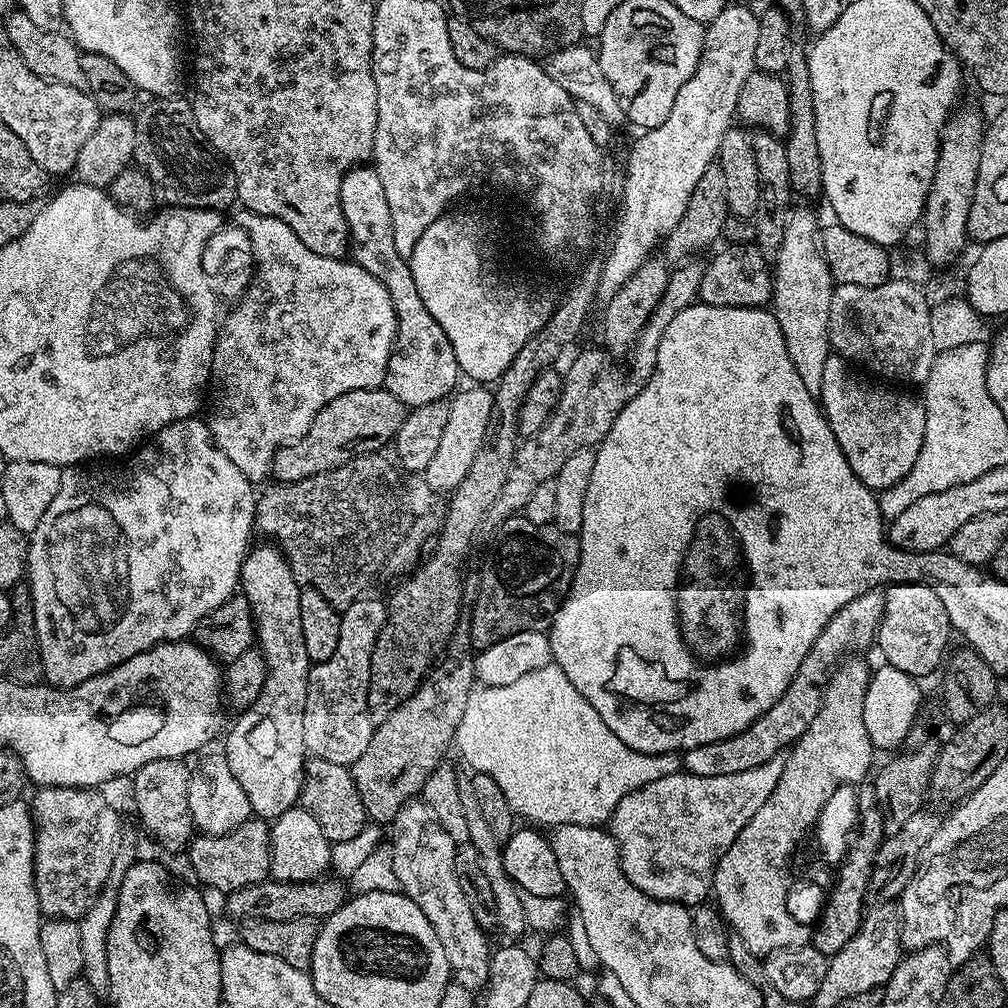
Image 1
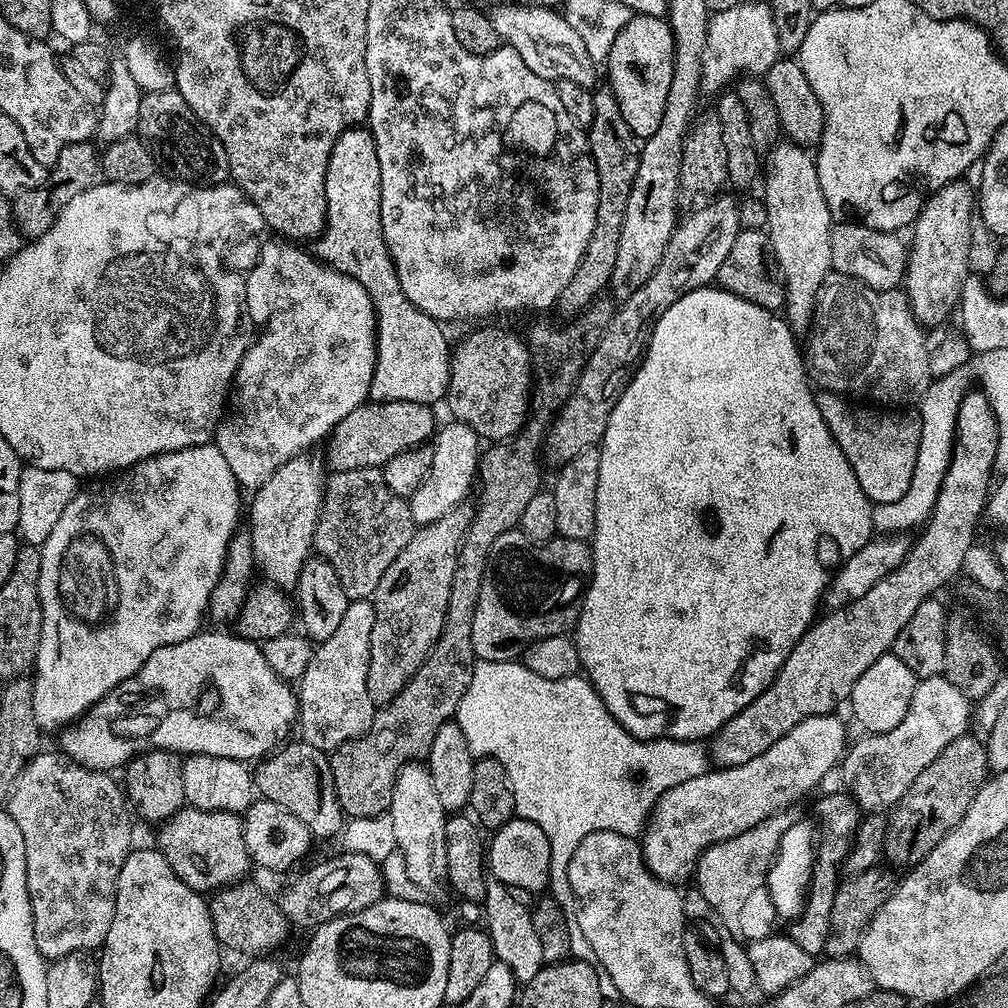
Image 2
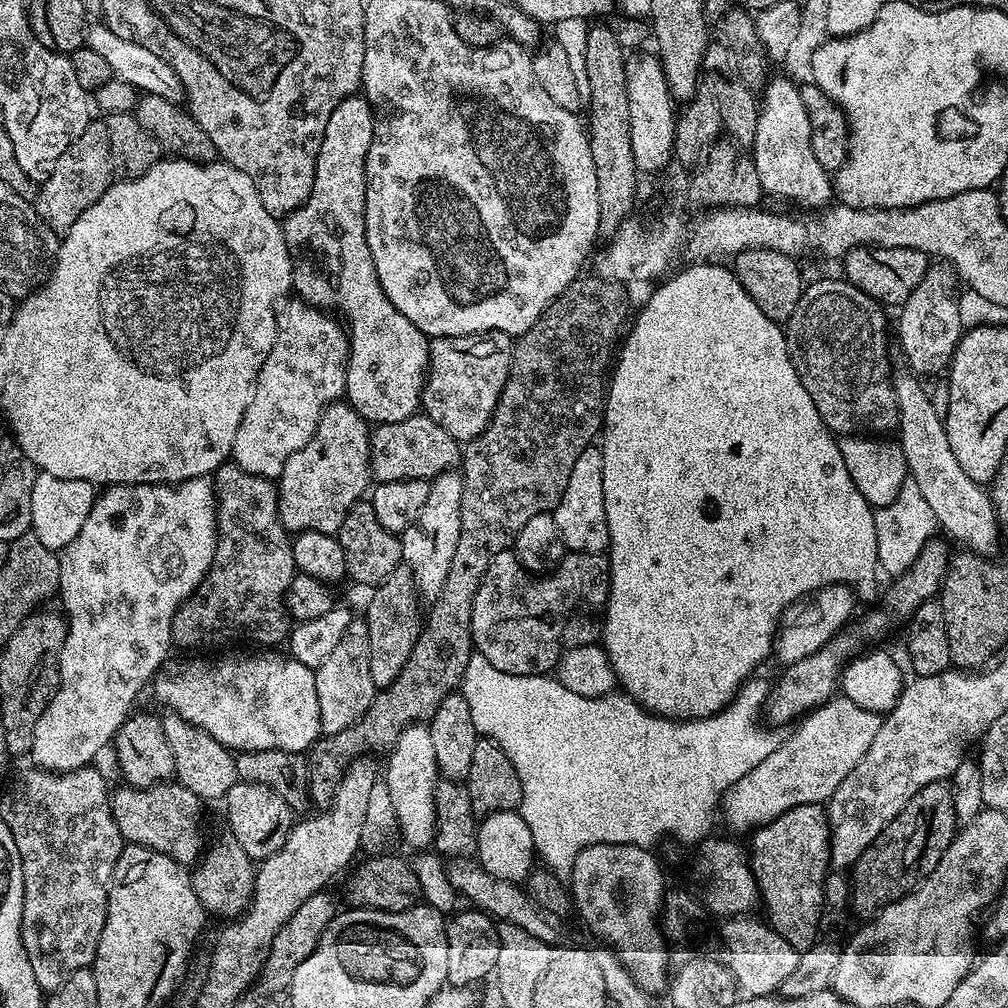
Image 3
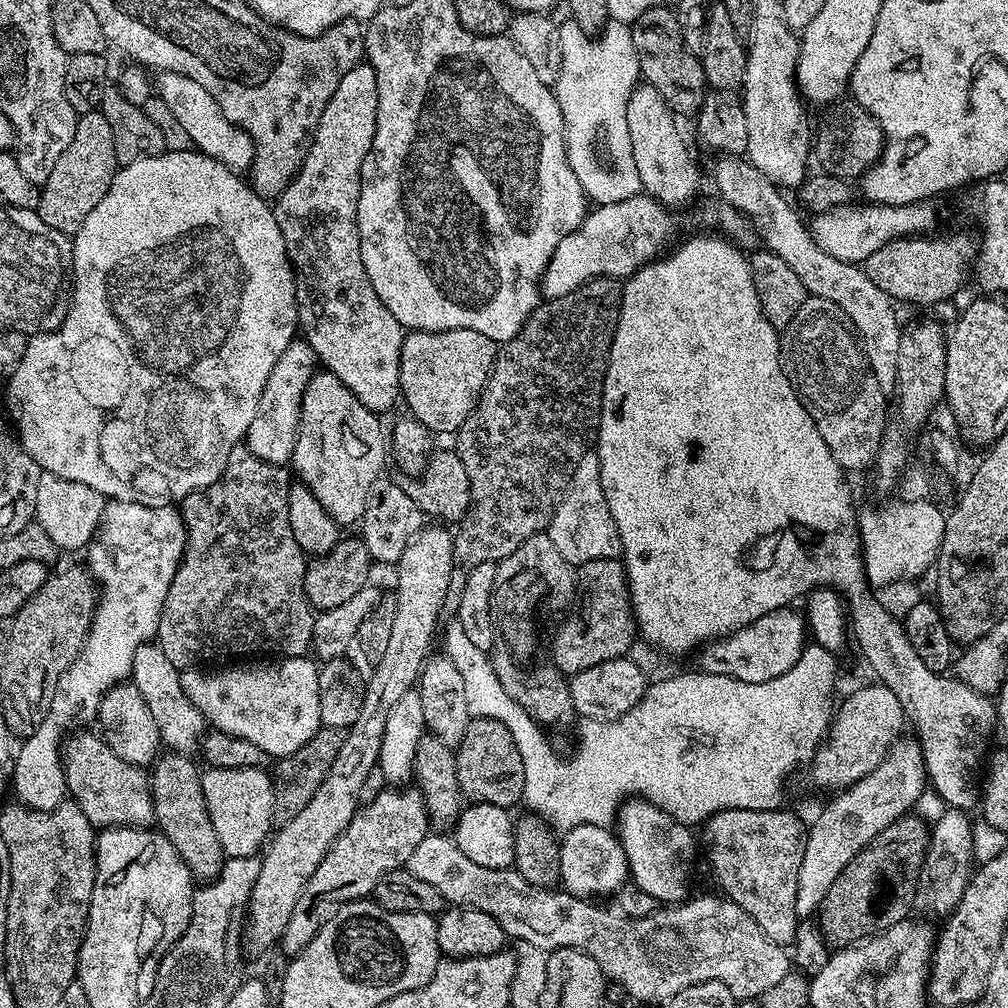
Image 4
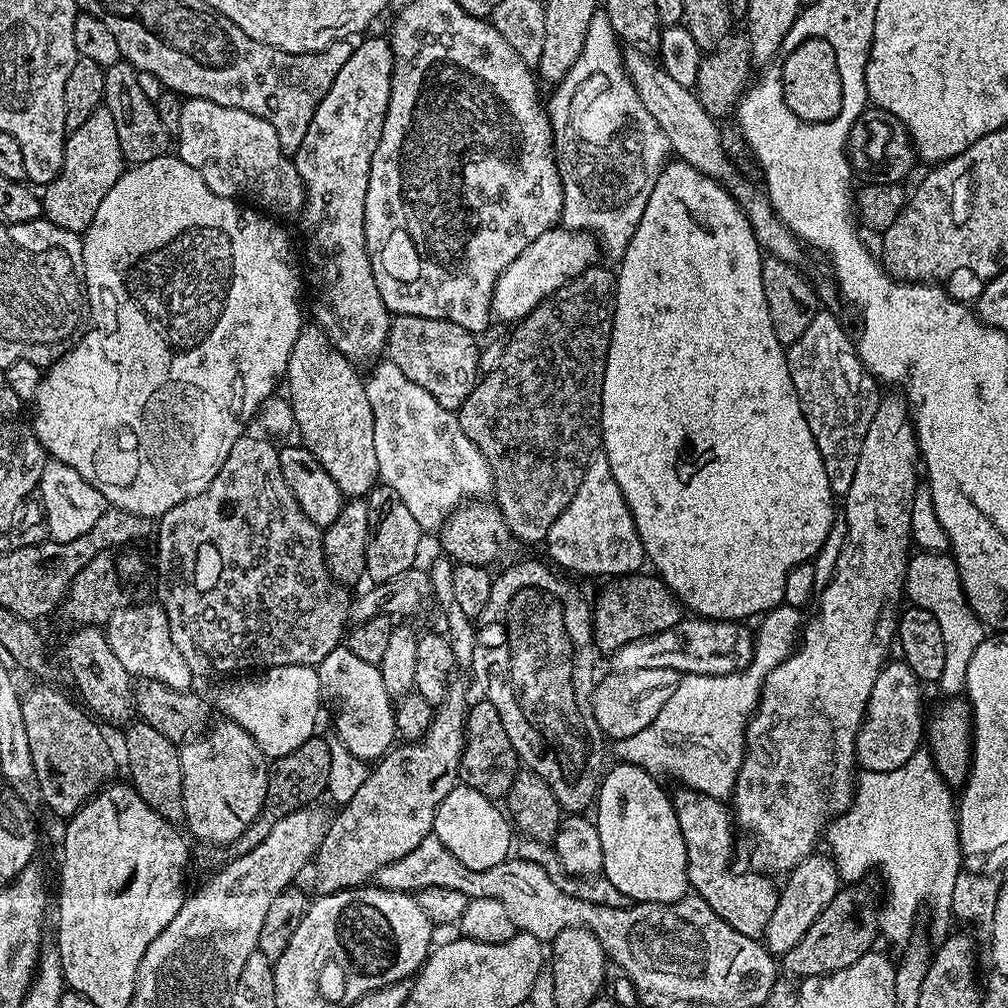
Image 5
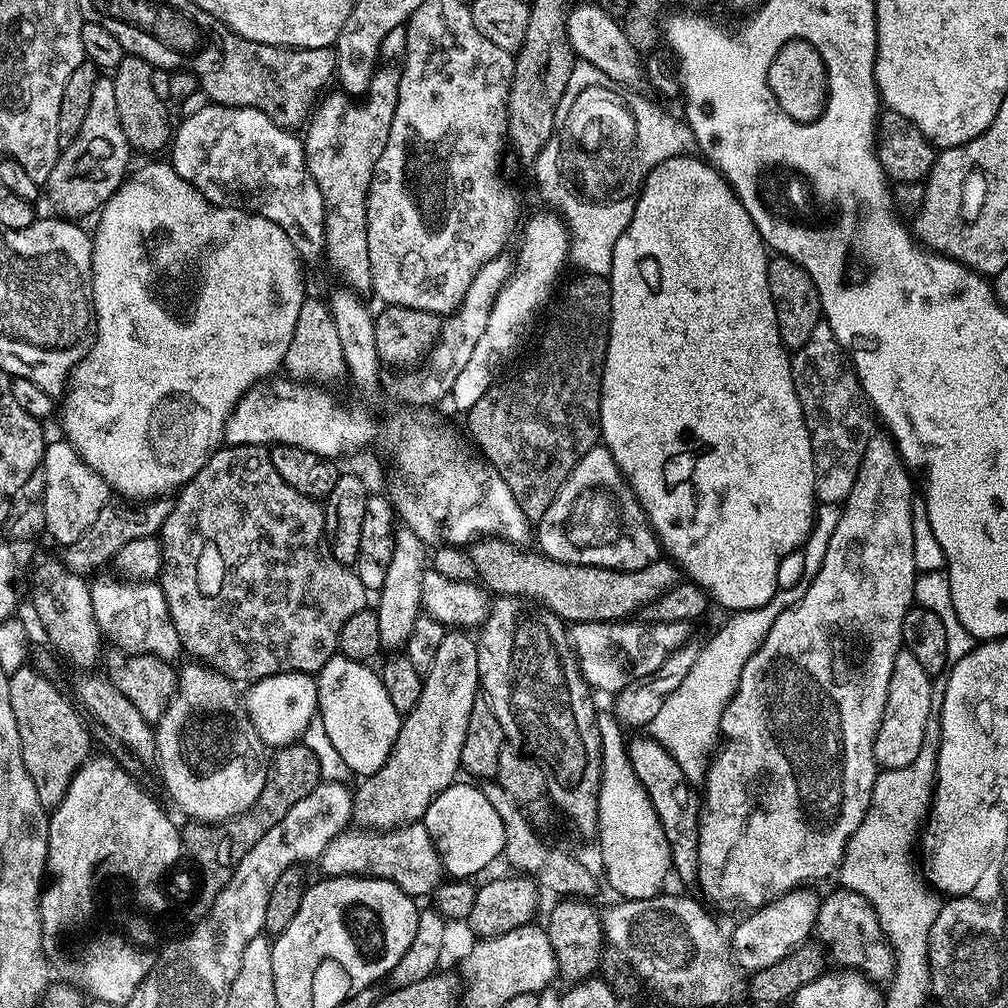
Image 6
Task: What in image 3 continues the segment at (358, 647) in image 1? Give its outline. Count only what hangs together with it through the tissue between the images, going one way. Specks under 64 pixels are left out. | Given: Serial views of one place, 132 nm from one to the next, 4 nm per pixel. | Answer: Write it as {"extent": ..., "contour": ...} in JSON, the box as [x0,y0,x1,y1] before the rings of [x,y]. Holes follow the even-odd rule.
{"extent":[315,619,378,736],"contour":[[[352,619],[339,639],[338,646],[315,669],[315,673],[321,733],[333,736],[358,723],[372,705],[372,699],[378,691],[374,686],[374,678],[370,678],[370,630],[367,619]]]}

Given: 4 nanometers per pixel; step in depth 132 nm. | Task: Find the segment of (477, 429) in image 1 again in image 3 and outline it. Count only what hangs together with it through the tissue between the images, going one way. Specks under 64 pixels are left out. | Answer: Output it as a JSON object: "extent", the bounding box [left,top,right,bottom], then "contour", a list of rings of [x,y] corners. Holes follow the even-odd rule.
{"extent":[400,470,464,602],"contour":[[[449,470],[440,473],[430,483],[430,494],[426,494],[426,506],[418,510],[418,518],[400,536],[400,555],[403,563],[412,571],[419,599],[431,602],[442,594],[442,586],[446,583],[446,573],[450,571],[450,562],[454,562],[454,549],[458,547],[460,519],[462,518],[462,486],[464,477],[459,471]]]}

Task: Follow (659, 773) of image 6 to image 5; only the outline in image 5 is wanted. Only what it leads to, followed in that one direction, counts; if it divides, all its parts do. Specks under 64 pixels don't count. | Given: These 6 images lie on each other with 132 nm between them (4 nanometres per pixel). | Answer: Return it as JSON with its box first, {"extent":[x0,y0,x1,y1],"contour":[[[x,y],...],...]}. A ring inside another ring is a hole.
{"extent":[671,786,778,937],"contour":[[[680,786],[677,789],[671,793],[671,799],[686,842],[691,891],[704,900],[722,922],[734,926],[738,934],[763,937],[778,899],[777,885],[772,885],[773,877],[756,870],[735,872],[732,869],[734,816],[724,800],[715,800],[710,794],[692,788]]]}

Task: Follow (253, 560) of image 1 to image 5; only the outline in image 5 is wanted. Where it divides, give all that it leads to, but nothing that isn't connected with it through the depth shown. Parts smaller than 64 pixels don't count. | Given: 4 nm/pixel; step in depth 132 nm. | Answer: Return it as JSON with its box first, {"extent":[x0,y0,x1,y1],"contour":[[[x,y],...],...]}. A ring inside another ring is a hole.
{"extent":[286,322,380,498],"contour":[[[308,322],[301,327],[298,338],[294,338],[294,350],[290,350],[290,358],[288,359],[288,370],[286,373],[286,385],[288,384],[288,392],[286,391],[286,399],[292,406],[292,423],[295,431],[300,431],[299,439],[302,441],[303,447],[310,450],[310,454],[314,454],[314,458],[318,458],[318,462],[322,462],[322,466],[326,469],[326,474],[330,474],[330,478],[334,478],[338,490],[342,490],[345,498],[364,498],[373,488],[377,487],[380,471],[378,470],[378,458],[374,455],[374,410],[370,410],[370,398],[366,398],[366,386],[364,385],[365,377],[356,373],[357,365],[353,361],[347,360],[341,352],[339,352],[330,342],[330,338],[326,338],[326,334],[318,327],[315,322]]]}

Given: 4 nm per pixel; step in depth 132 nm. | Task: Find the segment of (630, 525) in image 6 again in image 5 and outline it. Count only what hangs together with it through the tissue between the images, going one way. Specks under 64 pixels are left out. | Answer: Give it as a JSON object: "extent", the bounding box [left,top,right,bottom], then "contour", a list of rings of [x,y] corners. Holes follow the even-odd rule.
{"extent":[546,455,645,578],"contour":[[[593,455],[588,461],[574,498],[570,498],[566,510],[550,526],[546,547],[553,565],[561,564],[556,566],[584,576],[619,578],[639,573],[643,569],[640,567],[645,567],[642,538],[638,538],[630,506],[626,506],[626,498],[622,498],[622,490],[618,490],[618,482],[614,482],[610,462],[604,455]]]}

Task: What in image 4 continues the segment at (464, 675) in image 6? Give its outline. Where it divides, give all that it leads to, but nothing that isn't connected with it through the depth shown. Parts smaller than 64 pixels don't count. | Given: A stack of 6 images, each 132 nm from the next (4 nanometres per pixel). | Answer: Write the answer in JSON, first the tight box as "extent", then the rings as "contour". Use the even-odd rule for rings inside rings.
{"extent":[278,786,429,958],"contour":[[[388,786],[372,801],[361,803],[354,818],[350,818],[350,826],[342,830],[326,858],[318,862],[318,870],[310,874],[310,882],[302,886],[302,894],[298,894],[298,902],[290,913],[290,922],[286,922],[286,930],[278,941],[279,949],[289,958],[297,956],[343,904],[371,897],[384,875],[407,865],[418,842],[429,834],[424,795],[415,787],[404,786],[397,790]]]}

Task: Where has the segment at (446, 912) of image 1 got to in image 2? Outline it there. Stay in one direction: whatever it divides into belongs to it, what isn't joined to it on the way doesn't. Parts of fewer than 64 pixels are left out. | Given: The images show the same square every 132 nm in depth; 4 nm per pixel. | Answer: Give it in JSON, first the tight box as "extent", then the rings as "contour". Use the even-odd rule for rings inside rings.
{"extent":[386,763,448,892],"contour":[[[410,763],[398,774],[398,778],[394,782],[392,805],[388,807],[386,814],[393,820],[394,837],[397,839],[396,847],[405,858],[406,872],[409,878],[425,892],[432,892],[440,884],[443,885],[448,875],[446,868],[446,822],[448,816],[442,802],[438,802],[438,793],[434,790],[434,782],[430,782],[430,774],[423,763]]]}

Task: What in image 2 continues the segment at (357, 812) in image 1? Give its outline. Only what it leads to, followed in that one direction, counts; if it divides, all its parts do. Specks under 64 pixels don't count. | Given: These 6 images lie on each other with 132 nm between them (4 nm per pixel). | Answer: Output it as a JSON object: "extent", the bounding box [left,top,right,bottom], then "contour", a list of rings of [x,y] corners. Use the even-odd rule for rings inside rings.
{"extent":[255,738,346,837],"contour":[[[303,738],[297,739],[297,744],[292,743],[277,747],[255,765],[256,791],[263,799],[278,802],[278,806],[290,810],[294,818],[302,818],[313,837],[339,837],[345,828],[346,817],[334,790],[329,753],[310,746]]]}

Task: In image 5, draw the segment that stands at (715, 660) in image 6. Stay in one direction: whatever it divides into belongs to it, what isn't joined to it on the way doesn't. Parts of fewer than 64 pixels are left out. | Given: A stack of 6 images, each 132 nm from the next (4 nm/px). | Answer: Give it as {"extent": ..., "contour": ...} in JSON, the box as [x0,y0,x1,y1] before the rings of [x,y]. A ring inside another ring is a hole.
{"extent":[615,603,806,800],"contour":[[[785,603],[767,613],[761,619],[764,621],[760,624],[760,632],[758,628],[754,636],[752,661],[741,671],[725,676],[681,675],[678,690],[674,690],[670,698],[666,698],[666,706],[658,710],[658,718],[654,718],[654,722],[650,722],[646,730],[638,730],[638,734],[630,738],[615,741],[617,757],[626,763],[637,764],[657,777],[669,776],[672,780],[680,780],[676,782],[683,787],[710,794],[715,800],[731,797],[732,788],[736,785],[736,775],[744,761],[744,731],[748,729],[748,721],[751,720],[756,705],[760,703],[760,691],[764,680],[770,674],[770,670],[784,661],[797,647],[798,633],[806,620],[804,614],[801,609],[791,608]]]}

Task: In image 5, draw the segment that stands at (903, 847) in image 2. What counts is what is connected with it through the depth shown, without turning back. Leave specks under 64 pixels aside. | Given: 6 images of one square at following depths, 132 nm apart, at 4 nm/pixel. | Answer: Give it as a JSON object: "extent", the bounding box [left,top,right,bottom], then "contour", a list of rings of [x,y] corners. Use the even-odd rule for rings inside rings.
{"extent":[782,887,878,978],"contour":[[[841,887],[835,898],[826,906],[826,910],[822,910],[822,914],[818,914],[814,926],[810,930],[806,930],[804,937],[792,949],[783,953],[782,968],[785,973],[797,978],[829,976],[838,970],[846,970],[846,966],[854,966],[854,962],[858,962],[858,958],[862,958],[867,952],[873,951],[875,944],[872,943],[878,940],[878,924],[875,919],[856,920],[856,892],[852,888],[855,887]]]}

